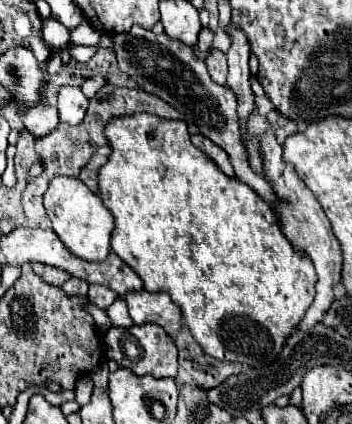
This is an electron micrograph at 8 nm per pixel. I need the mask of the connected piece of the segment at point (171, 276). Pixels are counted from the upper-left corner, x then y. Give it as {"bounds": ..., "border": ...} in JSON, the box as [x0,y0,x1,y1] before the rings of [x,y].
{"bounds":[97,113,317,367],"border":[[[145,113],[123,115],[119,119],[107,121],[105,137],[111,145],[111,155],[109,155],[107,163],[99,169],[97,183],[99,183],[99,193],[103,199],[103,205],[111,211],[113,221],[115,221],[113,235],[111,235],[113,253],[117,253],[143,279],[143,285],[147,291],[165,291],[171,295],[171,299],[181,307],[183,319],[185,319],[187,327],[191,329],[195,341],[203,347],[203,351],[207,355],[223,359],[223,361],[243,363],[249,367],[261,367],[261,365],[271,363],[277,357],[277,353],[283,349],[283,343],[291,335],[293,327],[305,317],[307,309],[311,307],[311,303],[315,299],[317,273],[315,273],[311,259],[293,251],[291,243],[287,241],[287,237],[279,229],[273,209],[251,187],[247,187],[245,183],[241,183],[237,179],[223,175],[223,171],[219,171],[219,167],[215,167],[215,163],[211,163],[211,159],[207,159],[207,155],[203,155],[203,151],[199,151],[191,143],[185,121],[159,119],[157,115],[145,115]]]}

